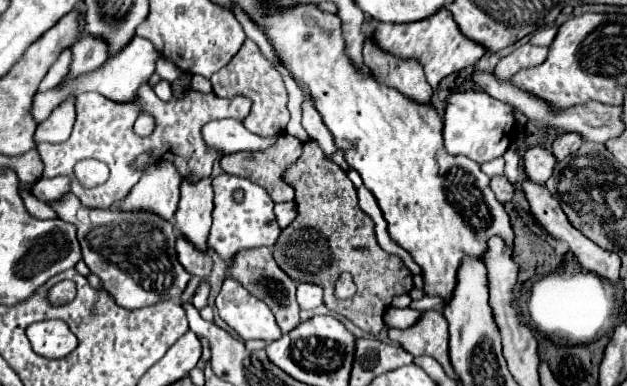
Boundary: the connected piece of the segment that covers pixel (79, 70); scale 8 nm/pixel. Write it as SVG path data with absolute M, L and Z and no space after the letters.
M85 35L81 41L77 41L71 47L71 69L69 69L67 77L59 83L59 87L75 77L81 77L81 75L97 69L101 63L105 63L105 45L97 43L97 39L89 39L89 35Z

